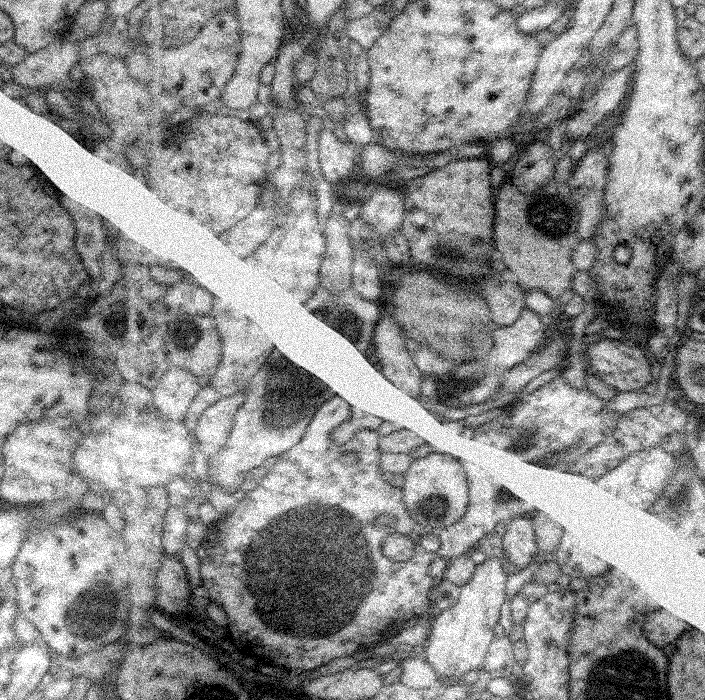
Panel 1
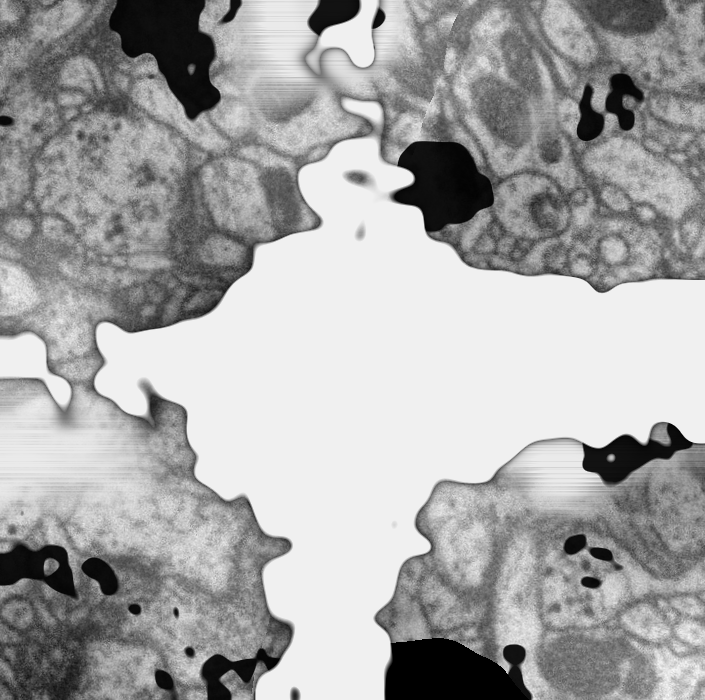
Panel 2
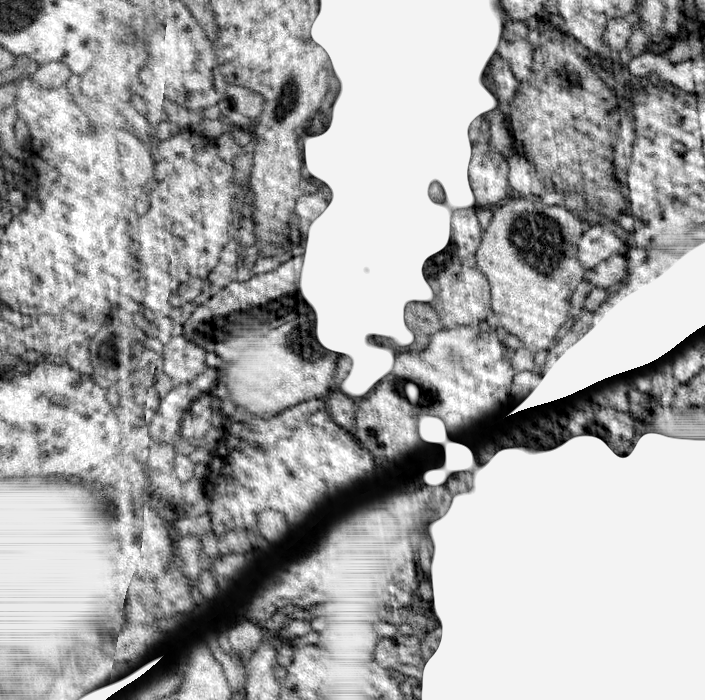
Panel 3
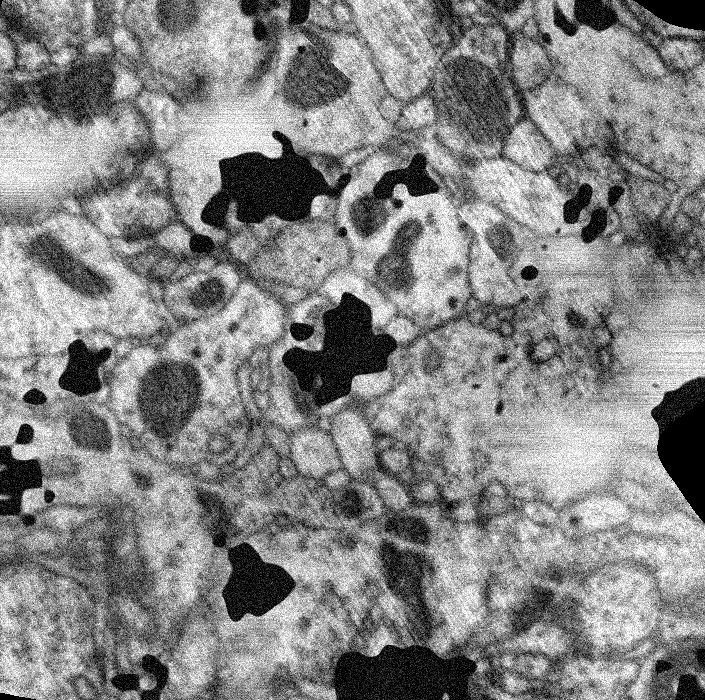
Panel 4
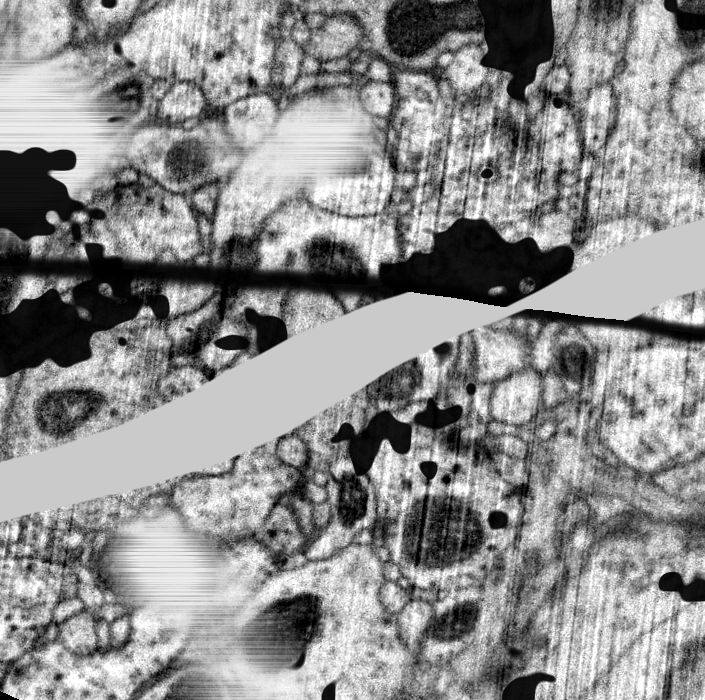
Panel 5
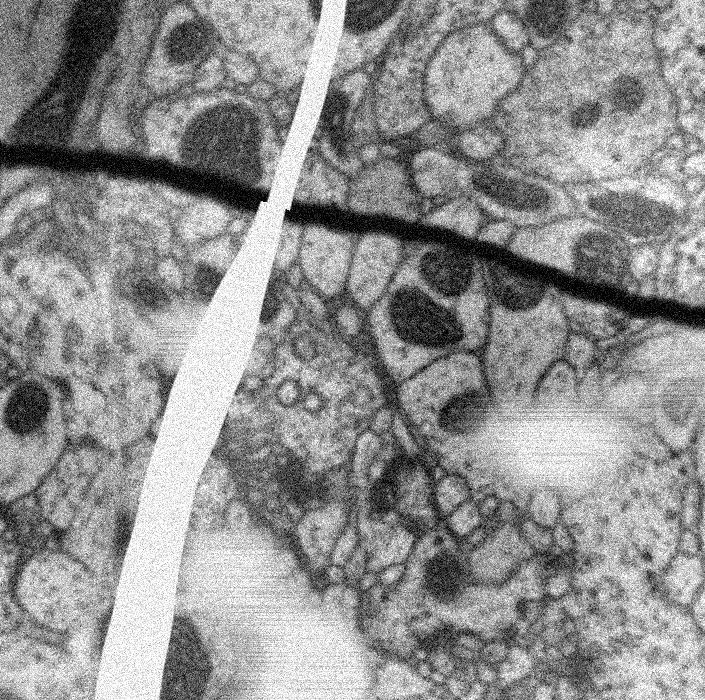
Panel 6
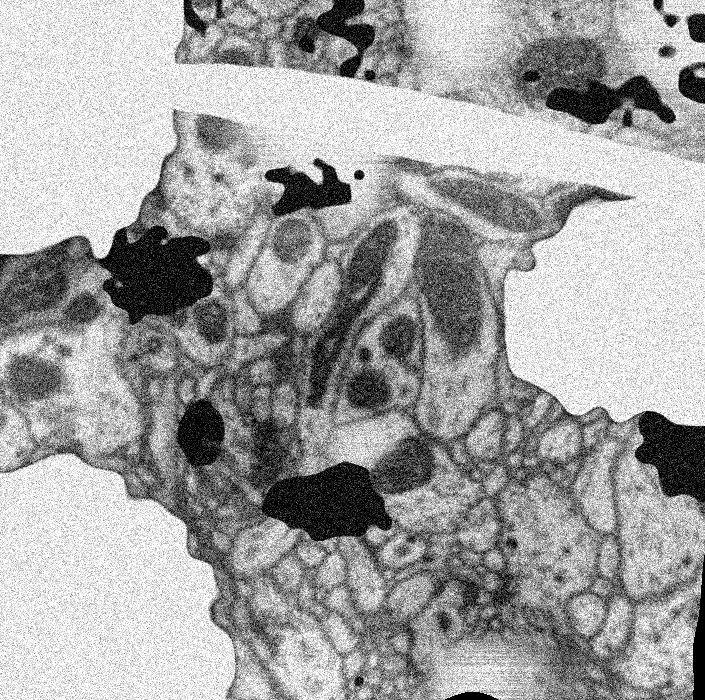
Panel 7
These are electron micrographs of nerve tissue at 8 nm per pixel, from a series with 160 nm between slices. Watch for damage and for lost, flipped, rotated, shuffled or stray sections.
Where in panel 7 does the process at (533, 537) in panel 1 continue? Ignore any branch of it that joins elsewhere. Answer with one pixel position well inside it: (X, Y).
(485, 443)

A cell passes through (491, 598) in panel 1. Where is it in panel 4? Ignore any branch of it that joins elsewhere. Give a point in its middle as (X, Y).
(536, 198)

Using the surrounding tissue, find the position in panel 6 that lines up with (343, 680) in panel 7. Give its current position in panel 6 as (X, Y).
(405, 655)

